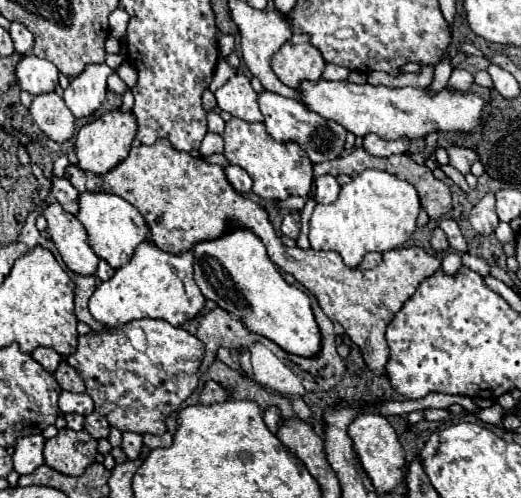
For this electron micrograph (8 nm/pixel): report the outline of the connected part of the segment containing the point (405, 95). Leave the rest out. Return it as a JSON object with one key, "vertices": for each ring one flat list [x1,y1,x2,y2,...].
{"vertices":[[318,80,318,82,302,82,300,88,302,92,302,102,318,112,320,116,334,120,342,124,346,130,350,130,354,136,366,136,370,132,378,134,384,140,398,140,398,138,408,138,408,140,418,140,426,138,432,132,452,132,452,134,472,134,478,124,482,124,482,110,484,110,484,100,474,94,474,92,458,92,450,86,442,88,440,92,432,92,428,88,388,88,388,86,372,86,372,84,352,84,352,82,328,82,328,80]]}

